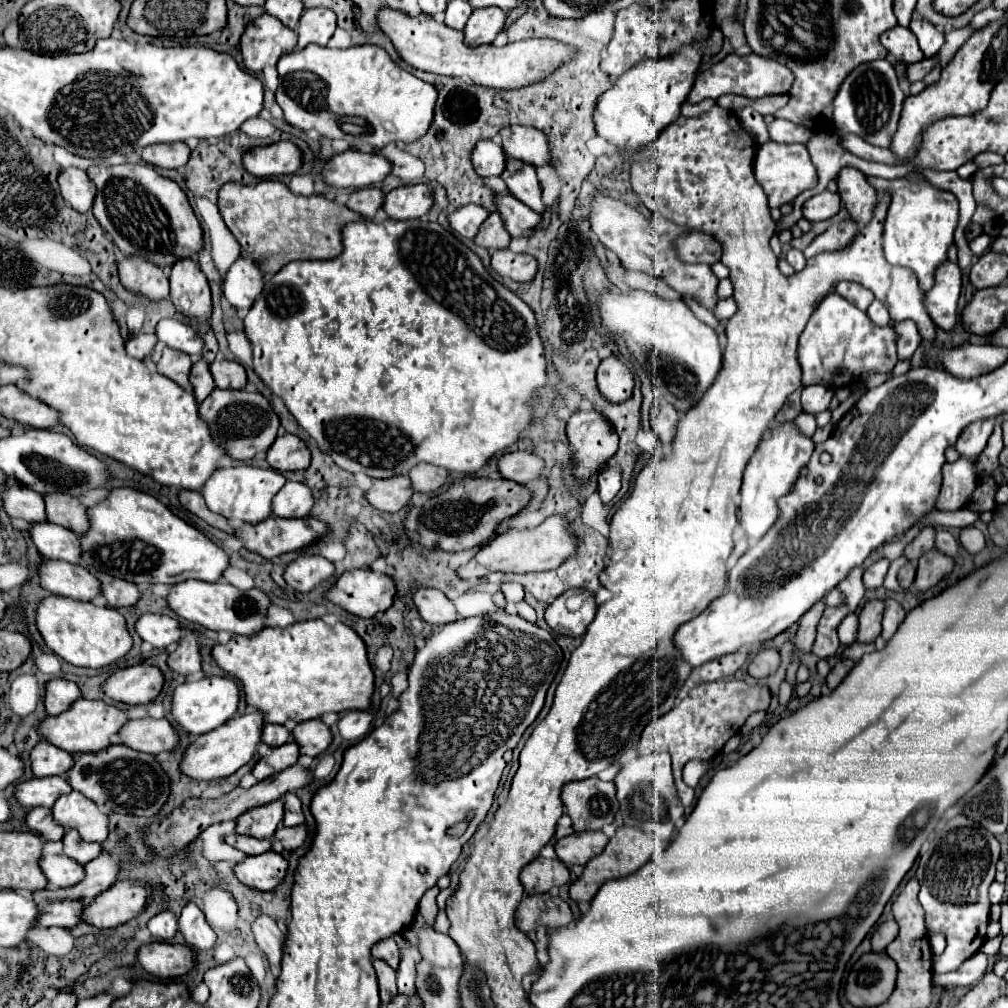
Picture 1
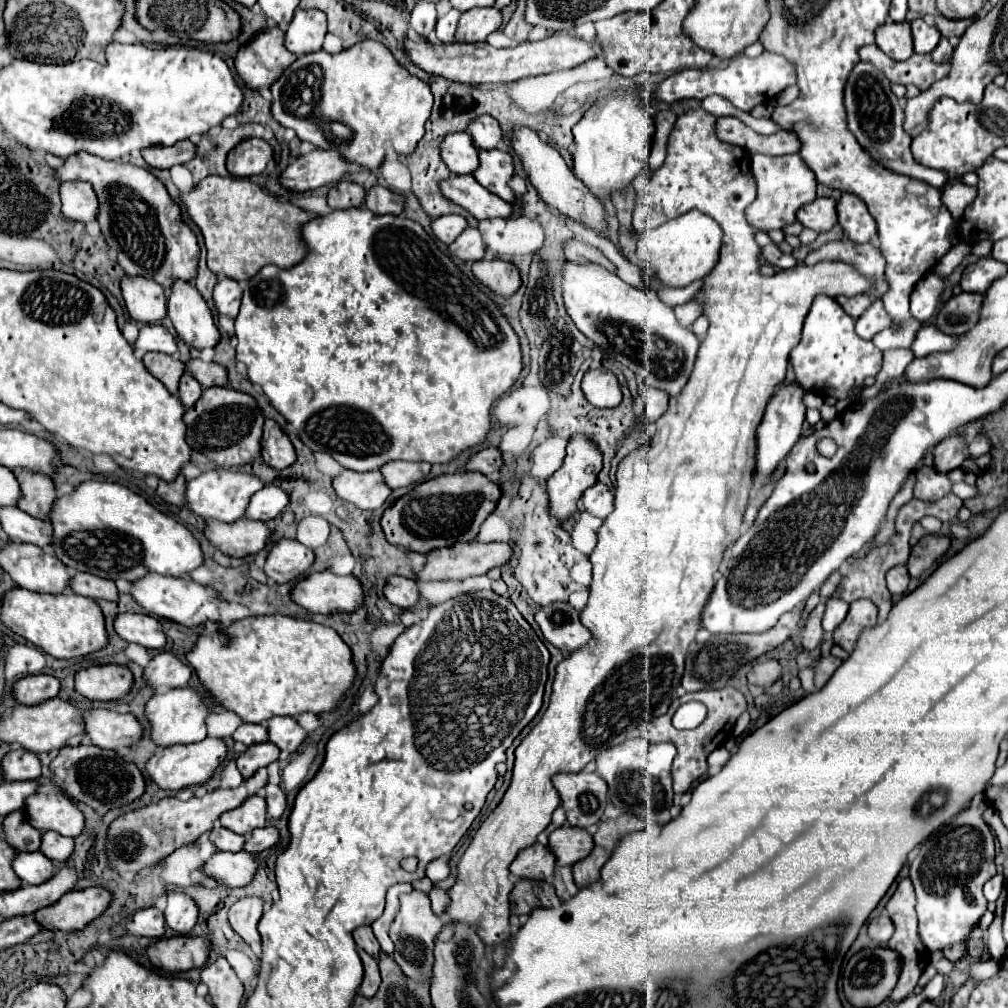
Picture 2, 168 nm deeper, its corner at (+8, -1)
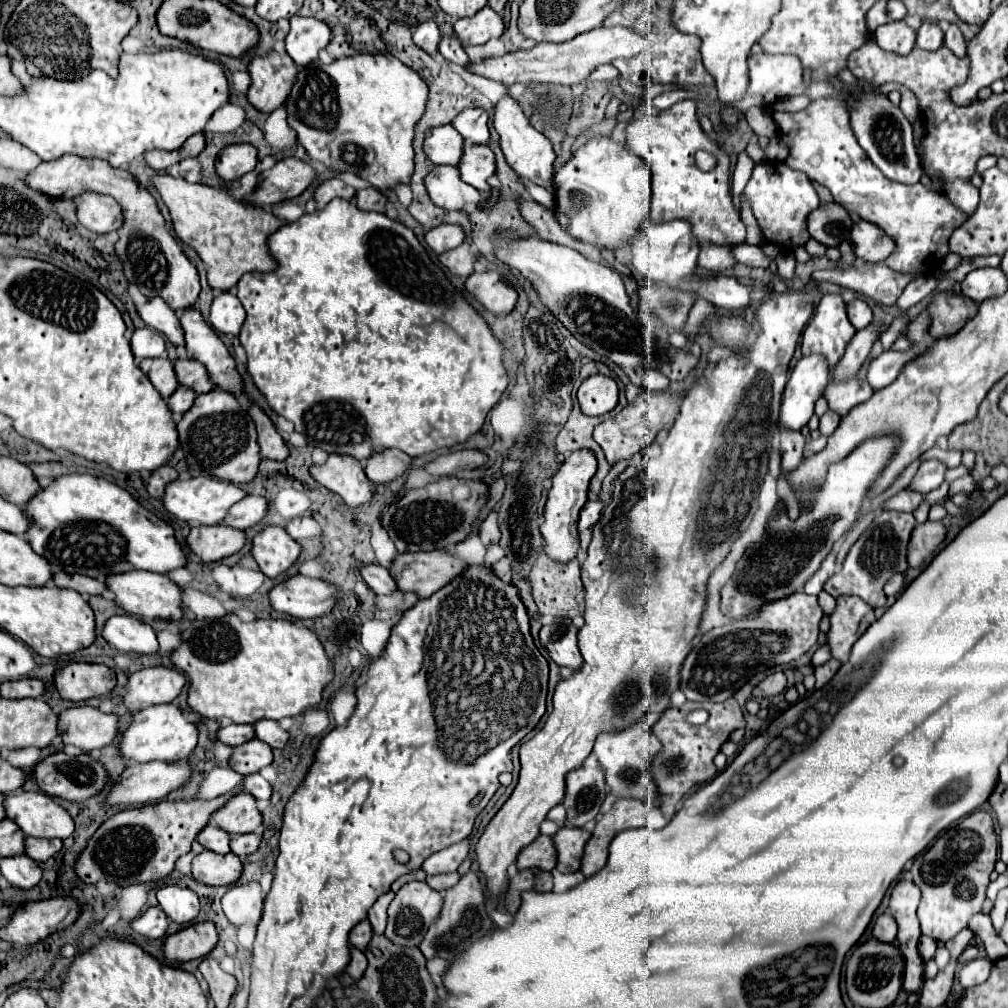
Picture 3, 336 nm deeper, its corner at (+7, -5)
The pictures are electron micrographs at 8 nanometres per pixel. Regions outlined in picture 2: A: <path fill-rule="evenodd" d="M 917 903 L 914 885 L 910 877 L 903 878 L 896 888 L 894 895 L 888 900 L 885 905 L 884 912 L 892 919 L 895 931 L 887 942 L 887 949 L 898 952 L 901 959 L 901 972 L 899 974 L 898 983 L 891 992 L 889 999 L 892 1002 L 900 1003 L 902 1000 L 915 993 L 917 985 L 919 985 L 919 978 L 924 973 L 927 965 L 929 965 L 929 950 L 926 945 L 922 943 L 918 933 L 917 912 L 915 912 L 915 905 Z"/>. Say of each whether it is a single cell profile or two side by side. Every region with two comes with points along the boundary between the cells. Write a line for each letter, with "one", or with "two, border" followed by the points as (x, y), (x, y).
A: one

